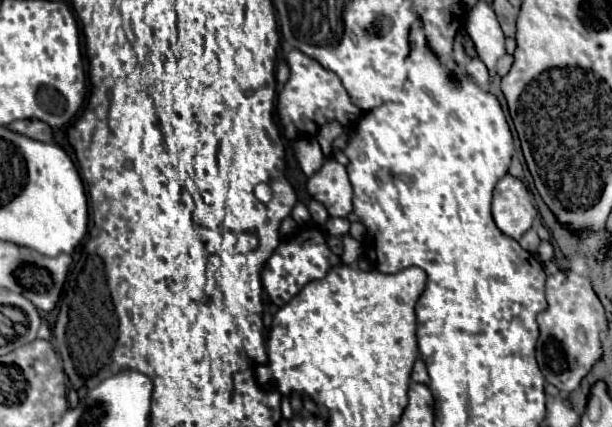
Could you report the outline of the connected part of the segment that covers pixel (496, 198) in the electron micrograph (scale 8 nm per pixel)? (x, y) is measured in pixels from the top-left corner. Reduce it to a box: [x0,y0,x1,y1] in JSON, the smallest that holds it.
[493,175,537,239]

